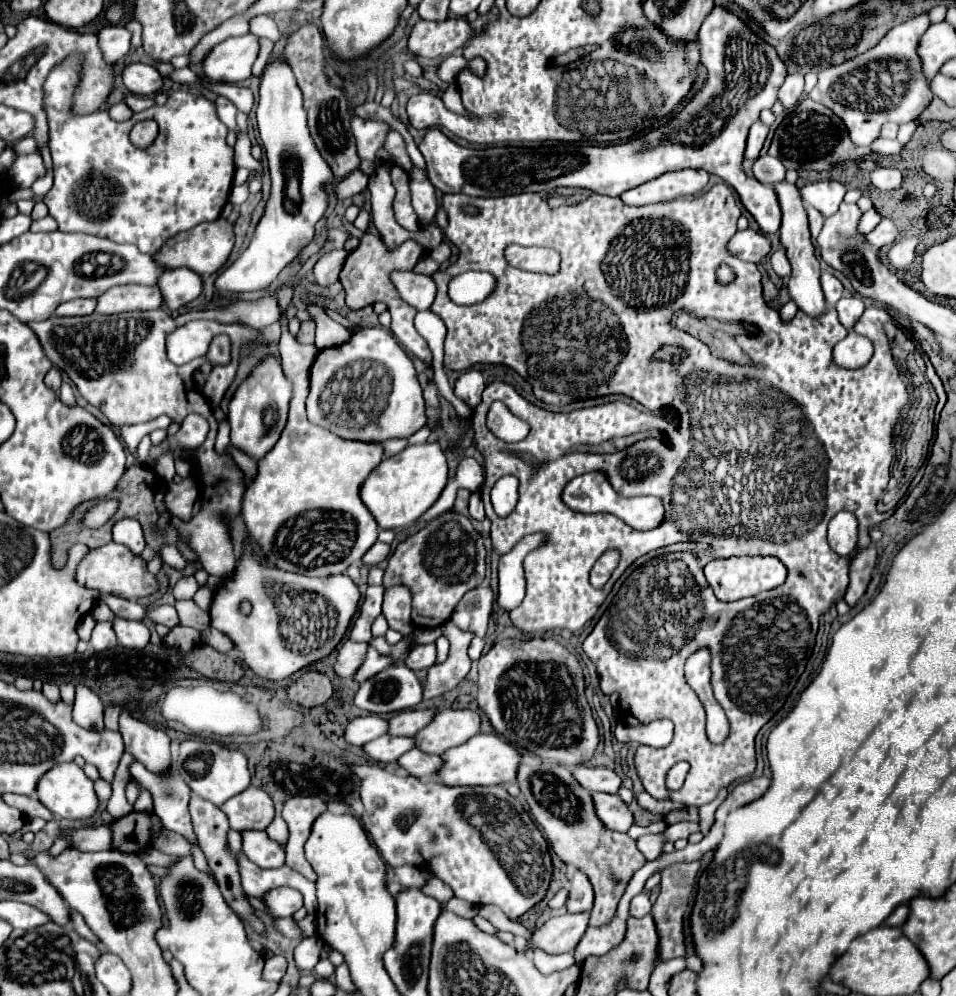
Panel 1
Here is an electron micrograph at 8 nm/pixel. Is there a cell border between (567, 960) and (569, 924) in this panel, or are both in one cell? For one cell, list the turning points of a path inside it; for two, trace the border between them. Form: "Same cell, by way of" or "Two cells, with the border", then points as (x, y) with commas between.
Two cells, with the border (530, 953), (532, 951), (535, 951), (536, 949), (542, 950), (543, 952), (552, 955), (573, 952)

